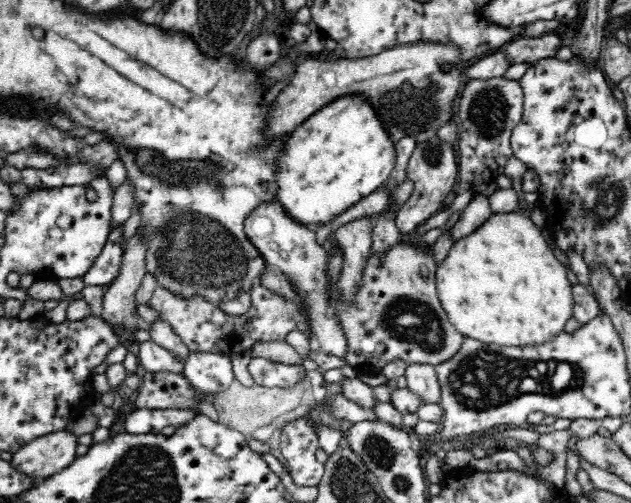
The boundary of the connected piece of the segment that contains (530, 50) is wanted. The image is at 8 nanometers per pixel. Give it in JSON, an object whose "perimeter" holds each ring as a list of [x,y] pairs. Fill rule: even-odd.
{"perimeter":[[[544,34],[539,37],[532,37],[523,35],[516,37],[510,43],[507,43],[504,47],[504,51],[511,61],[511,64],[516,63],[527,63],[526,67],[542,59],[547,59],[548,61],[555,60],[557,49],[564,44],[562,39],[556,37],[552,34]]]}

